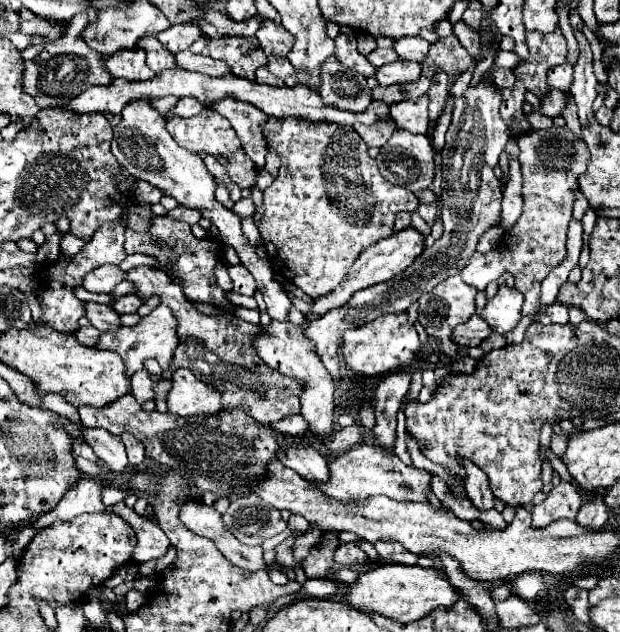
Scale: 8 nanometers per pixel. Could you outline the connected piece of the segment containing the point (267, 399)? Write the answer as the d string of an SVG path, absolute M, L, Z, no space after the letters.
M136 267L136 269L128 271L128 281L132 281L138 287L142 299L148 299L150 295L160 295L162 303L166 303L174 311L174 317L178 319L178 335L180 335L180 345L176 349L174 363L176 363L176 367L190 369L192 373L196 373L198 379L202 379L202 381L210 383L214 389L218 389L220 395L222 395L222 409L232 411L236 407L242 407L246 411L246 415L254 417L258 423L264 423L264 425L266 423L280 421L286 415L298 415L300 413L298 399L300 399L302 387L298 387L298 383L294 383L294 379L286 379L286 375L278 375L278 371L274 371L272 367L266 367L266 363L262 363L262 359L256 355L256 351L252 347L252 337L258 335L258 327L254 323L240 321L234 315L226 315L226 317L204 317L184 297L180 285L174 283L162 269Z

